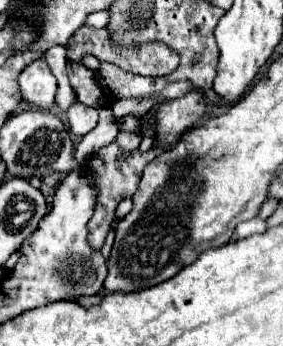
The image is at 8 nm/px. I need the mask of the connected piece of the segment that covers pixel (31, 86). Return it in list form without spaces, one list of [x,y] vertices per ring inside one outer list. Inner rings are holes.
[[[38,59],[34,63],[30,63],[18,77],[18,85],[20,85],[20,93],[22,93],[22,101],[26,101],[28,105],[36,107],[36,109],[46,109],[52,111],[56,101],[56,77],[50,73],[48,65]]]

